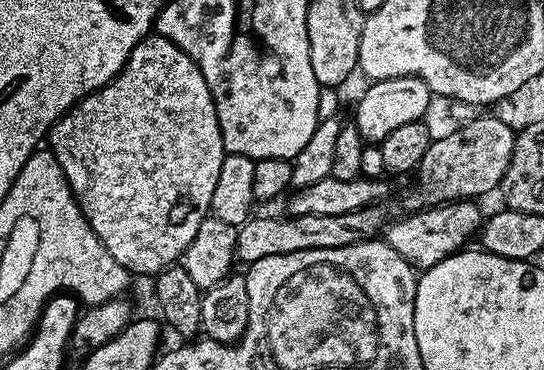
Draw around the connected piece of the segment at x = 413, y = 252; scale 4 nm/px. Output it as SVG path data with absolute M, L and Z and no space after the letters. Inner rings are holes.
M460 199L408 212L406 214L408 217L403 217L400 221L392 220L386 226L386 243L389 247L393 247L393 251L397 251L397 255L401 255L401 259L405 259L405 263L409 263L412 269L416 271L431 269L446 257L460 252L466 246L463 244L478 234L479 226L485 220L485 213L475 205L478 204L474 200Z

